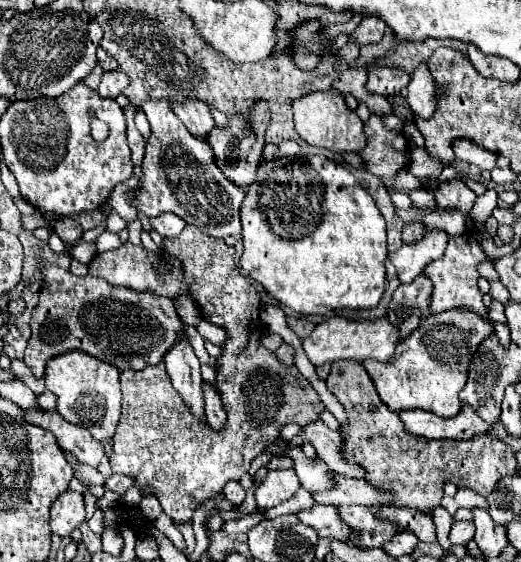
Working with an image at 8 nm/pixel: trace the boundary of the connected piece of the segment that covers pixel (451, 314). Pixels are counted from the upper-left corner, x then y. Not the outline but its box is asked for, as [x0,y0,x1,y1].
[363,310,491,418]

